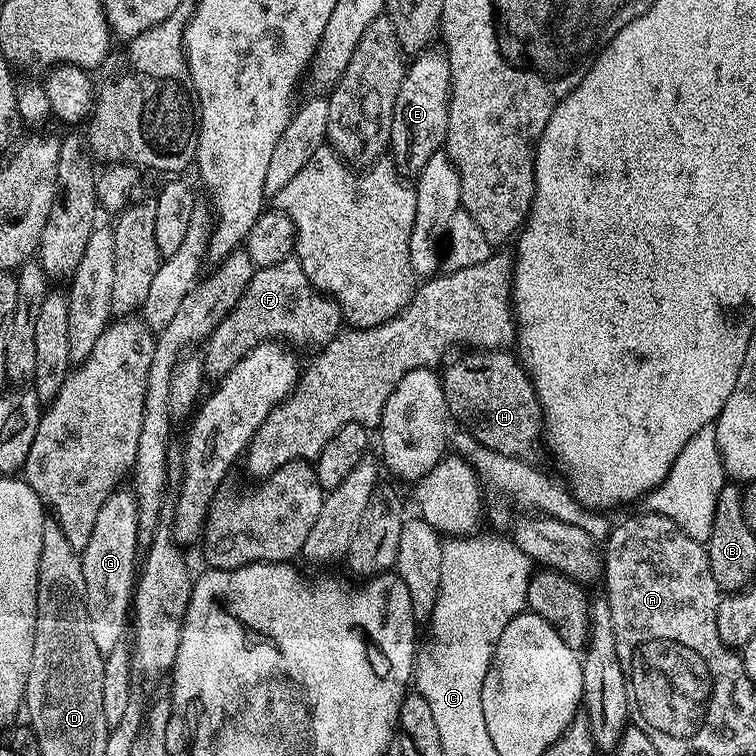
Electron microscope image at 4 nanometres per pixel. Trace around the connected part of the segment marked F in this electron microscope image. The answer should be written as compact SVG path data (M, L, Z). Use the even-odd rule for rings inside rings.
M289 258L274 266L253 271L238 302L206 337L202 367L209 377L212 375L213 378L219 378L225 376L256 344L276 342L283 338L292 346L323 346L333 340L341 328L340 305L312 285L299 259Z

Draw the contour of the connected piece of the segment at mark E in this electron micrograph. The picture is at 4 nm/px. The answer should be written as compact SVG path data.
M424 50L411 57L404 70L398 98L394 98L388 148L390 159L401 174L420 173L422 166L441 149L448 132L448 96L452 92L448 58L443 51L430 51Z

